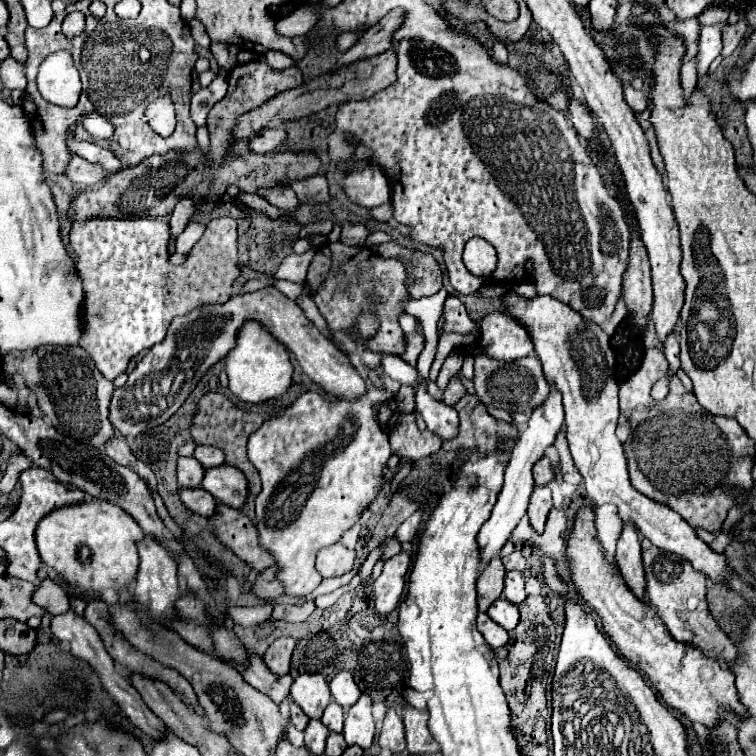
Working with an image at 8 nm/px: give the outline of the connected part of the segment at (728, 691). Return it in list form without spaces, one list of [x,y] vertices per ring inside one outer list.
[[[582,508],[578,512],[574,530],[568,540],[566,556],[570,560],[572,582],[578,594],[600,614],[602,626],[620,650],[620,654],[630,664],[638,666],[650,676],[654,688],[660,692],[660,696],[670,708],[684,714],[690,722],[700,722],[708,728],[716,728],[720,724],[720,720],[724,718],[724,708],[730,708],[732,712],[736,712],[736,716],[744,716],[744,706],[740,704],[740,696],[736,696],[732,672],[728,672],[728,668],[722,668],[718,662],[706,658],[694,646],[674,640],[668,628],[664,628],[664,622],[660,620],[655,609],[647,605],[646,576],[636,526],[624,524],[622,536],[618,538],[616,558],[620,574],[626,582],[620,578],[620,574],[616,574],[616,568],[604,558],[604,550],[596,540],[594,512],[590,508]]]

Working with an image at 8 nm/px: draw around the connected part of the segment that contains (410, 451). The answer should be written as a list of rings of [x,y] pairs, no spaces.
[[[400,412],[396,426],[390,430],[390,448],[394,454],[406,460],[430,458],[442,446],[442,440],[434,432],[420,432],[412,412]]]

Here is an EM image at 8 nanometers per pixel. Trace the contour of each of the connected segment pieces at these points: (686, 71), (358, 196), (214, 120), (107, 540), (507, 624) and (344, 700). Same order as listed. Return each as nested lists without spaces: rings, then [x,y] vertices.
[[[694,60],[682,64],[680,70],[681,85],[686,99],[689,99],[697,85],[696,63]]]
[[[364,168],[344,178],[346,194],[360,206],[374,208],[390,202],[390,186],[380,168]]]
[[[252,60],[252,62],[246,62],[246,64],[238,64],[230,72],[228,82],[230,82],[230,88],[228,88],[226,96],[210,110],[208,122],[206,122],[208,132],[210,132],[210,158],[212,158],[214,164],[222,164],[226,160],[228,148],[232,146],[230,140],[232,140],[232,132],[236,128],[238,116],[244,114],[244,112],[250,112],[252,108],[258,108],[260,104],[264,104],[268,98],[272,98],[278,92],[300,86],[302,84],[302,70],[298,66],[292,66],[292,68],[286,68],[282,72],[274,72],[264,62]]]
[[[96,498],[78,506],[58,508],[44,516],[36,528],[36,544],[42,562],[54,568],[60,578],[82,596],[98,594],[106,588],[128,588],[136,580],[136,546],[140,540],[144,540],[144,532],[130,514]]]
[[[504,596],[498,598],[490,608],[488,608],[488,616],[498,622],[502,628],[506,628],[508,632],[514,630],[518,626],[518,606],[508,602]]]
[[[340,672],[332,678],[330,682],[330,690],[332,690],[332,698],[344,708],[348,710],[352,704],[356,704],[356,700],[360,698],[360,688],[356,686],[354,678],[350,672]]]

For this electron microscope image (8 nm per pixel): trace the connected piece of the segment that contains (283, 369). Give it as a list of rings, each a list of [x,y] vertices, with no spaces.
[[[248,322],[240,332],[236,348],[226,356],[226,374],[230,378],[230,392],[244,402],[256,404],[282,396],[290,388],[292,364],[288,360],[288,350],[278,340],[272,340],[258,322]]]

